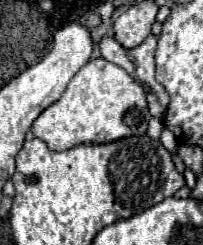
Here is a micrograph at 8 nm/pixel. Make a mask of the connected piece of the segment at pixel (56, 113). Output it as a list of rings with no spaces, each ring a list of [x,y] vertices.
[[[104,57],[90,59],[68,83],[62,97],[46,107],[32,123],[32,133],[42,139],[50,149],[70,149],[84,141],[116,141],[120,137],[144,135],[148,129],[150,113],[146,91],[122,67],[106,61]]]

